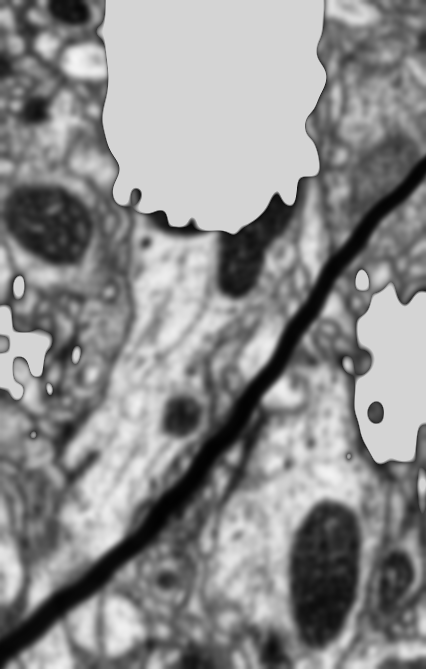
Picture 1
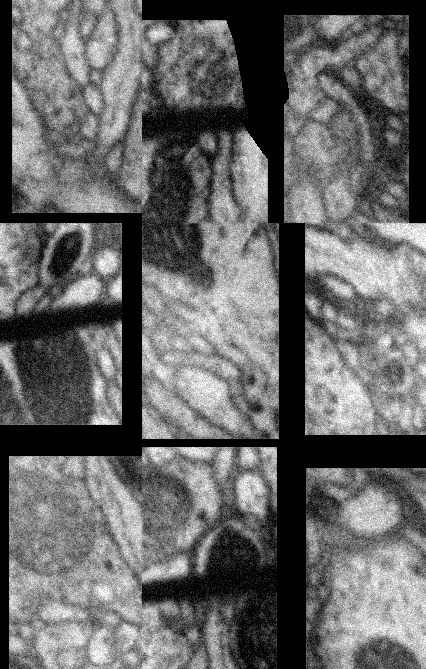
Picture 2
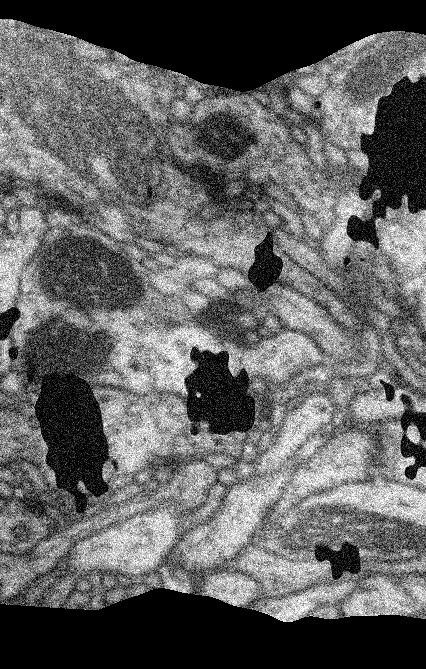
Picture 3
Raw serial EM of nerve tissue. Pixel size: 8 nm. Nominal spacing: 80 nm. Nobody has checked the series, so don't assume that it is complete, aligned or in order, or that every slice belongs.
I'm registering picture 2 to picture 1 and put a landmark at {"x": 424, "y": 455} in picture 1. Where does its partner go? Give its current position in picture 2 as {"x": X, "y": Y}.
{"x": 367, "y": 173}

